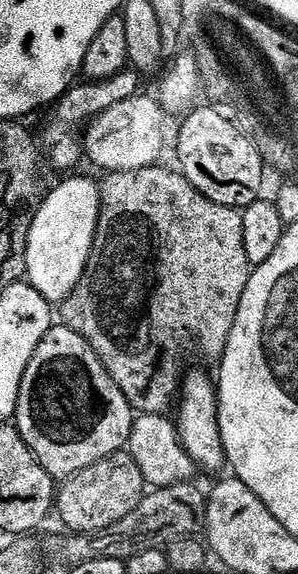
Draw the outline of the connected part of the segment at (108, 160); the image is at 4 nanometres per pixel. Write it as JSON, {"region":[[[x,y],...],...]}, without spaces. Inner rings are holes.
{"region":[[[142,97],[122,100],[89,123],[84,134],[84,154],[86,158],[90,157],[91,164],[99,166],[102,172],[149,171],[153,167],[150,165],[161,156],[164,111],[153,97]]]}

